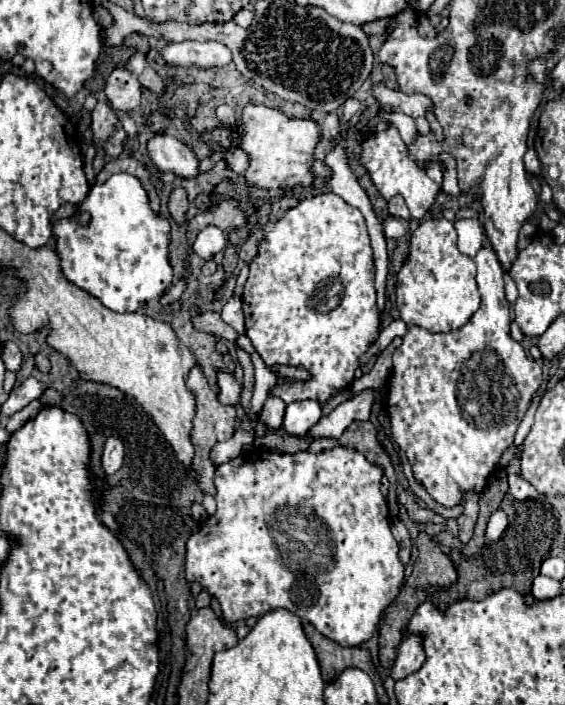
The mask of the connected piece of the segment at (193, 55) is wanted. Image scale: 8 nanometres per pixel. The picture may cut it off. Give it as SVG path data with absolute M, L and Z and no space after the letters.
M182 41L182 43L168 43L162 51L162 57L170 65L178 67L226 67L232 61L232 51L218 41Z

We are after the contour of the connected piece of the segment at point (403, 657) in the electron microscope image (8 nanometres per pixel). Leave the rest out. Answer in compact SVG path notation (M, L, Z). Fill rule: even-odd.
M416 635L406 637L398 647L398 655L396 655L396 661L392 665L390 677L394 681L406 679L408 675L412 675L414 671L418 671L422 667L424 659L426 659L426 655L424 655L424 649L420 645L420 637L416 637Z

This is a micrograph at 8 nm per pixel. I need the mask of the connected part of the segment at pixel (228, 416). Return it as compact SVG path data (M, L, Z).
M194 367L190 371L190 377L188 377L186 385L188 385L190 391L194 391L196 405L198 405L198 411L196 411L196 417L194 417L194 429L192 429L192 445L196 449L196 455L194 455L194 461L192 461L192 471L196 471L200 475L200 491L216 495L216 487L214 487L214 469L216 467L210 461L210 449L218 441L226 441L226 439L232 437L234 423L236 423L236 409L230 407L230 405L222 405L218 401L218 397L210 391L200 367Z

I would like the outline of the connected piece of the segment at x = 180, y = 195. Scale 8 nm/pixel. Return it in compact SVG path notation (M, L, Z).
M174 189L172 197L170 197L170 203L168 203L168 209L170 209L170 215L176 221L184 219L184 213L188 211L188 199L186 199L186 191L184 189Z

